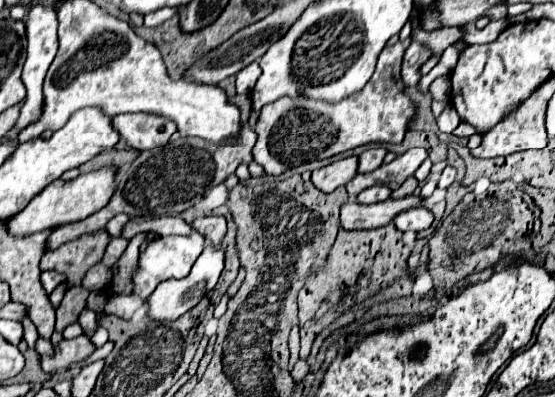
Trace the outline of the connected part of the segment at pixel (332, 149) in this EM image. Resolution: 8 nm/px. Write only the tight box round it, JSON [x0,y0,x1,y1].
[252,36,416,176]

